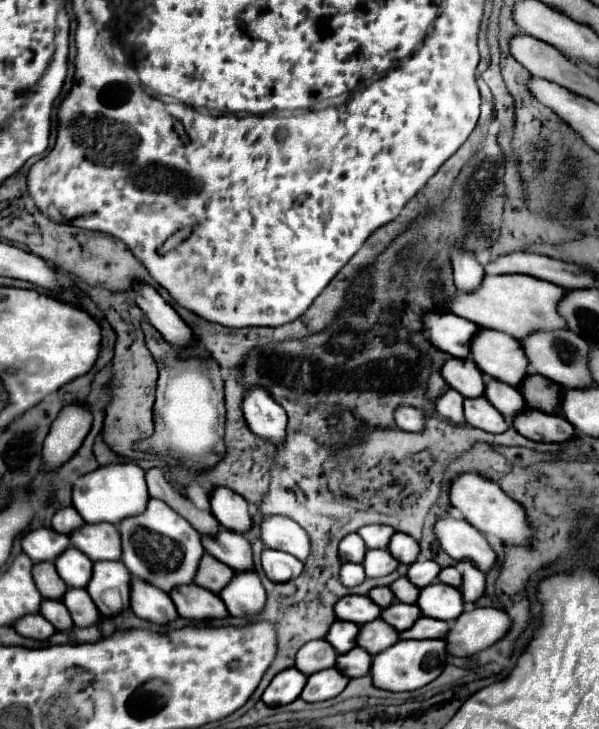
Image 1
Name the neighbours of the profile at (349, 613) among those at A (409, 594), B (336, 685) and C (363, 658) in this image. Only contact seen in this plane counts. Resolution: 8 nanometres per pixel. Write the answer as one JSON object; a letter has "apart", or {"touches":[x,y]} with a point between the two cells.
{"A":"apart","B":"apart","C":"apart"}

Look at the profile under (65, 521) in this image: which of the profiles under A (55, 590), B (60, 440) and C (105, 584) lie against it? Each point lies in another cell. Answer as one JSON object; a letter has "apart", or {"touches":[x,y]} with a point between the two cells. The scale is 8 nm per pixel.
{"A":"apart","B":"apart","C":"apart"}

